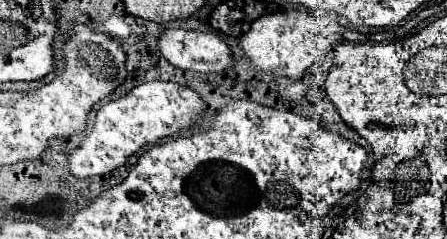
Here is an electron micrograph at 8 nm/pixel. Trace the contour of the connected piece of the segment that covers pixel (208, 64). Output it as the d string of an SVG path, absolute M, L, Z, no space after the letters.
M166 28L158 36L160 54L176 68L220 74L232 64L228 44L214 32Z

